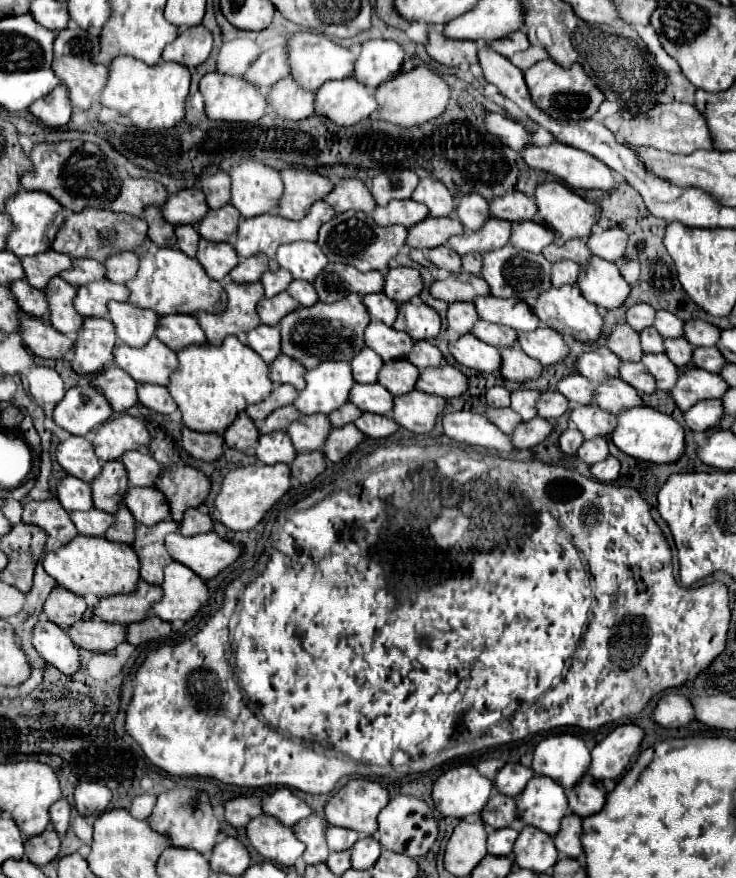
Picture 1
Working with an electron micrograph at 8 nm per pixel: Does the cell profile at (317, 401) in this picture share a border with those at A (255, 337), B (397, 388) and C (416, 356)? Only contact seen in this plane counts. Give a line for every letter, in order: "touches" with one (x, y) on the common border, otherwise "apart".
A: apart
B: apart
C: apart

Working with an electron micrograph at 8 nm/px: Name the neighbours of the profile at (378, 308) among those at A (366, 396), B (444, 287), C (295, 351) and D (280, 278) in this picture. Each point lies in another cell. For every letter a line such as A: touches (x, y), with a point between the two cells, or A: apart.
A: apart
B: apart
C: touches (365, 307)
D: apart

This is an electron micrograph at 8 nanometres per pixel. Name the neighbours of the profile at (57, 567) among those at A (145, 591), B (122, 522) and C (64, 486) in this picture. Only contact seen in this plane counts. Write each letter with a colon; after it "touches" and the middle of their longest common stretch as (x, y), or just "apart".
A: touches (122, 593)
B: touches (116, 541)
C: apart

